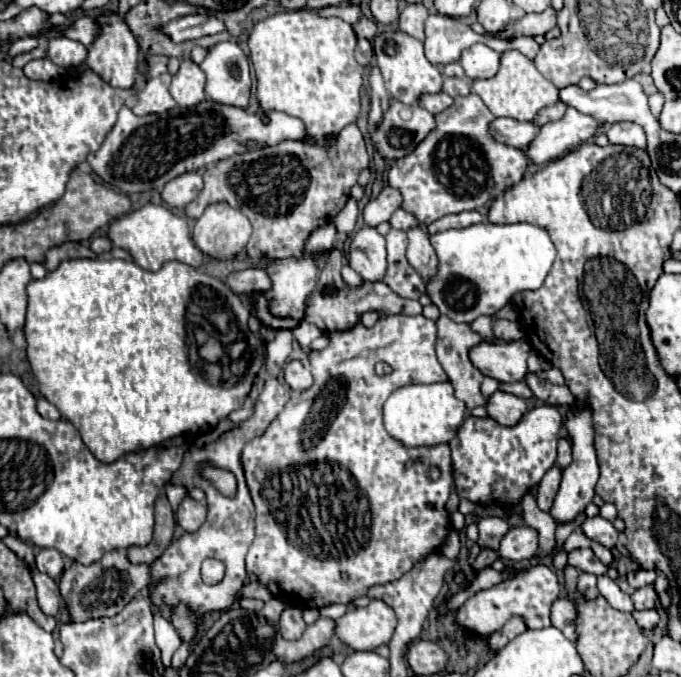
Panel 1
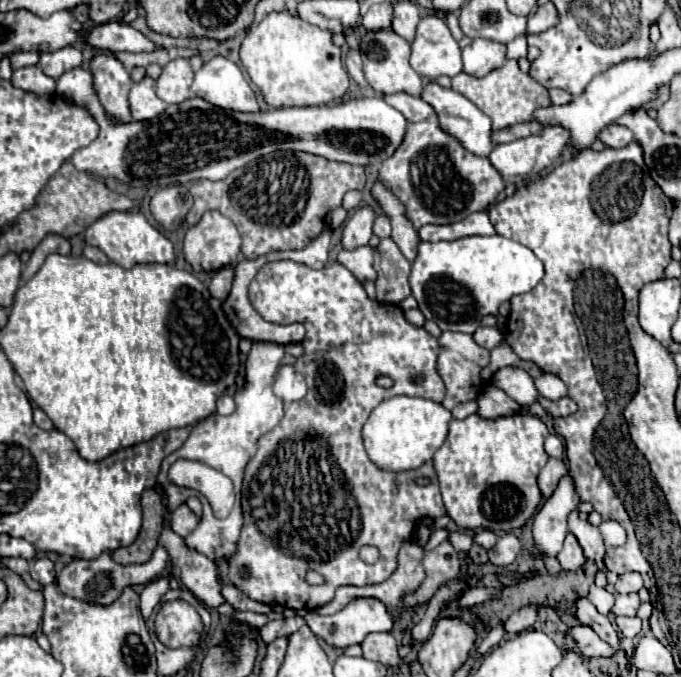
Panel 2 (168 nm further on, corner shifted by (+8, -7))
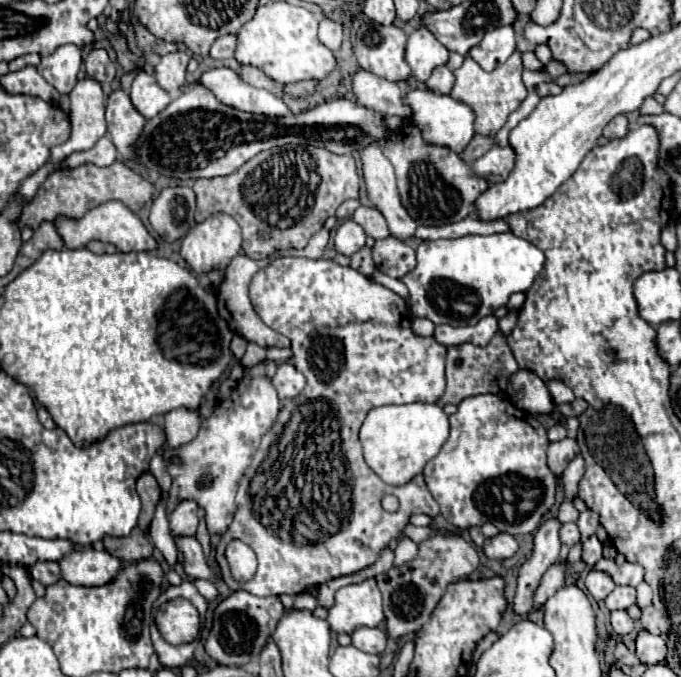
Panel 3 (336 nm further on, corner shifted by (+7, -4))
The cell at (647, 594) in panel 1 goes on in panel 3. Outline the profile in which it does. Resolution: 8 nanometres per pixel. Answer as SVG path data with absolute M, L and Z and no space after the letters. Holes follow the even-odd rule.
M615 587L607 597L605 597L605 607L609 611L615 609L627 609L629 605L635 603L635 587Z

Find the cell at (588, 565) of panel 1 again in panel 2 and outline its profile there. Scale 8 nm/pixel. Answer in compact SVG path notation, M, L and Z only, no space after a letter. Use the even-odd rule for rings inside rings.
M568 534L566 536L564 548L560 550L560 554L556 558L558 558L562 570L578 570L586 562L586 558L582 554L582 548L580 548L580 544L578 544L578 540L576 540L574 534Z

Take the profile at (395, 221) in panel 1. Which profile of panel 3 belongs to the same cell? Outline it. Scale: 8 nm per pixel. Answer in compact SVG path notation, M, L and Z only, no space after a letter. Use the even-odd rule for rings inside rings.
M359 207L353 213L353 221L357 221L357 225L361 225L361 229L365 229L365 233L373 239L389 237L387 221L375 207Z

